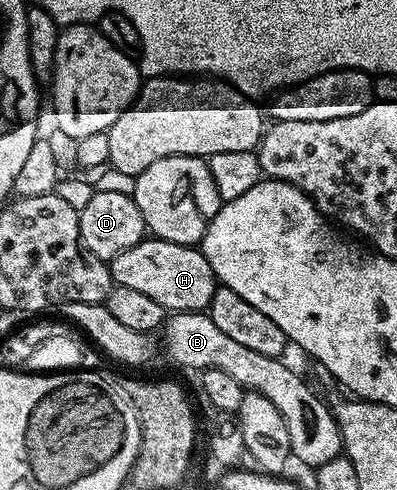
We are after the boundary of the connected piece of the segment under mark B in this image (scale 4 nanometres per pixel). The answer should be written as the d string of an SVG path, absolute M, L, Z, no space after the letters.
M178 311L169 314L164 320L163 335L164 351L178 366L193 367L196 373L206 369L223 369L245 389L262 393L262 397L270 397L274 409L278 409L278 413L282 413L282 421L286 421L286 433L290 433L290 449L295 462L315 469L326 465L326 461L341 458L344 442L336 418L332 416L331 406L327 402L324 404L312 392L311 385L294 368L283 363L283 358L263 356L226 337L226 333L214 325L207 313Z

